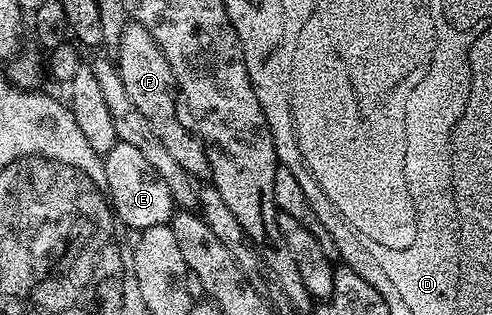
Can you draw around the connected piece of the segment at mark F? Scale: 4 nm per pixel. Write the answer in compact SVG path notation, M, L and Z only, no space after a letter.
M129 21L115 52L114 62L130 101L134 101L138 113L142 113L146 121L150 121L150 129L154 129L158 141L162 141L163 147L170 152L170 157L174 157L174 161L178 161L178 165L182 165L182 169L186 169L193 180L207 180L212 170L204 148L204 139L192 126L188 107L180 97L180 86L174 77L174 69L170 69L170 61L166 61L162 49L158 49L158 41L154 41L154 37L150 37L150 33L142 29L142 25Z

